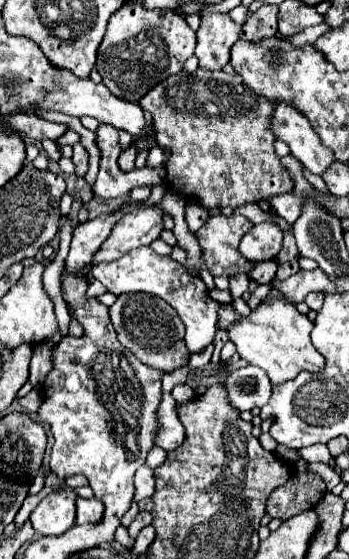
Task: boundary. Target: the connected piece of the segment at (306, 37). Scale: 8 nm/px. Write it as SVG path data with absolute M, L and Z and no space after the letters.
M321 23L321 25L317 25L317 27L309 27L307 31L303 31L303 33L299 33L299 35L295 35L291 41L293 43L301 43L301 45L305 45L305 43L313 43L317 37L321 37L327 29L331 29L327 23Z

